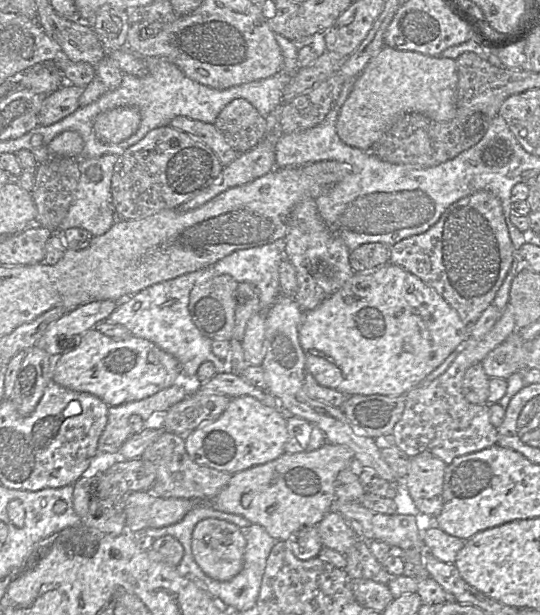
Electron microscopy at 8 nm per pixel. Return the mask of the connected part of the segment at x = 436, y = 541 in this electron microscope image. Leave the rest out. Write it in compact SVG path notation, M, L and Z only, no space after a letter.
M431 526L423 533L423 542L425 549L436 559L454 564L466 541L446 534L437 526Z

